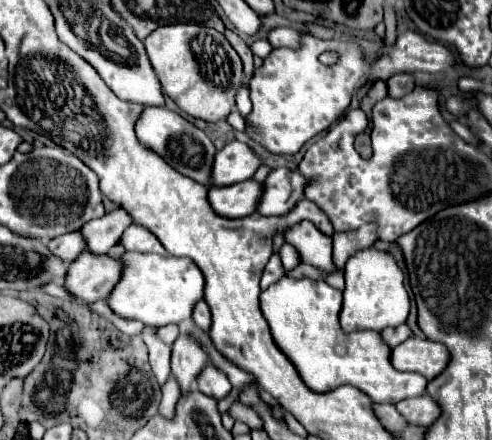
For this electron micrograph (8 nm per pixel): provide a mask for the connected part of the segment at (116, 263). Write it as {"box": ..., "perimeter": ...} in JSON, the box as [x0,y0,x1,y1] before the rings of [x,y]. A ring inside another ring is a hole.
{"box":[65,251,121,303],"perimeter":[[[83,251],[69,265],[65,285],[75,297],[93,303],[105,299],[111,293],[115,283],[119,283],[121,273],[121,259],[109,255],[91,255],[89,251]]]}

